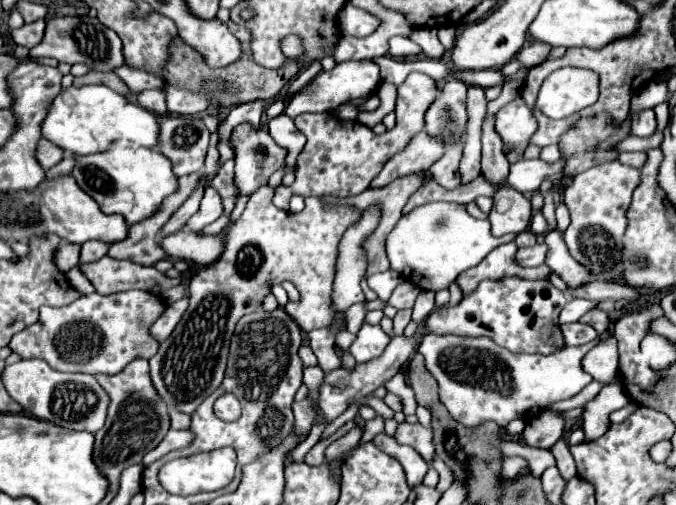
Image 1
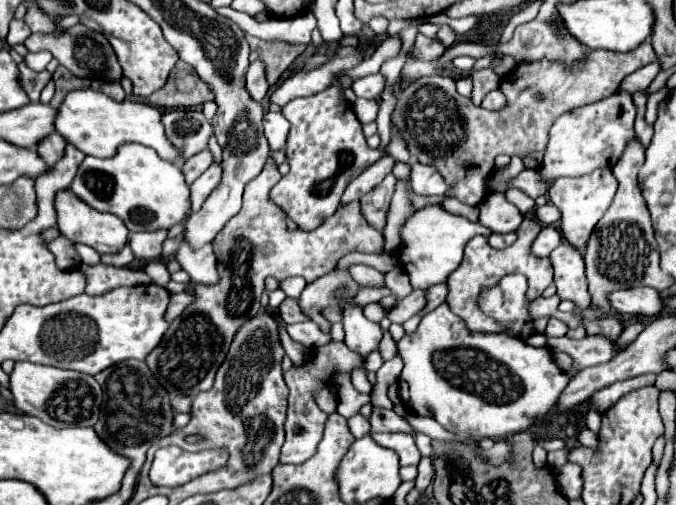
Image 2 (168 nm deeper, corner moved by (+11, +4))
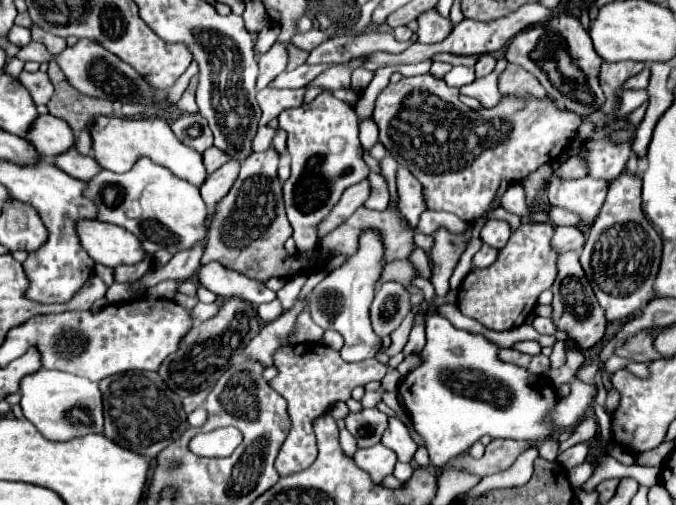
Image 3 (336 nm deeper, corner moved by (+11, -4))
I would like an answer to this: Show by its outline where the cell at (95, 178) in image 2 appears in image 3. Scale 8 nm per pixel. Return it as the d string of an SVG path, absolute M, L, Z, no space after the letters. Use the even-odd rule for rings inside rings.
M139 157L131 171L113 173L99 171L85 183L85 197L97 205L97 219L119 225L131 231L147 253L169 247L173 253L189 249L197 239L205 237L207 207L193 183L181 181L169 169L153 163L149 157Z

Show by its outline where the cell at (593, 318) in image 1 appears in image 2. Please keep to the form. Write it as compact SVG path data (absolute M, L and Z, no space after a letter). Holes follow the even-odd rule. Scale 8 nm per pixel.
M599 317L599 319L591 319L585 323L587 335L601 335L605 339L609 339L613 345L617 345L621 333L623 333L623 323L615 317Z

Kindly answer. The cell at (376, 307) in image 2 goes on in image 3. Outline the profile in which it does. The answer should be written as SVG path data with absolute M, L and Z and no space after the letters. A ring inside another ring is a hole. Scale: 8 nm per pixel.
M383 283L371 303L371 325L379 337L391 335L409 313L409 293L401 283Z

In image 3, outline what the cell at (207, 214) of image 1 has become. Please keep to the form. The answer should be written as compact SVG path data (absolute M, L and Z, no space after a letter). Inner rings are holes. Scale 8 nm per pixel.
M229 161L221 169L217 169L213 175L207 175L205 183L201 185L201 197L203 197L209 211L213 211L215 205L229 193L237 175L239 175L237 161Z

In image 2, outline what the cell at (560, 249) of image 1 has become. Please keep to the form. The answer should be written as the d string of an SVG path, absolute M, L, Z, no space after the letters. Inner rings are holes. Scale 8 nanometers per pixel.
M567 241L551 253L551 263L555 269L555 287L559 299L573 301L579 309L589 307L591 295L587 291L585 263L579 249L573 249Z

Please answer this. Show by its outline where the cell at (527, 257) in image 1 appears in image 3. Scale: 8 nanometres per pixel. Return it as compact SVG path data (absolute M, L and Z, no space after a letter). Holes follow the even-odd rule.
M555 227L555 235L551 241L551 247L555 253L563 253L563 251L577 251L583 249L585 245L585 237L583 231L577 227Z

